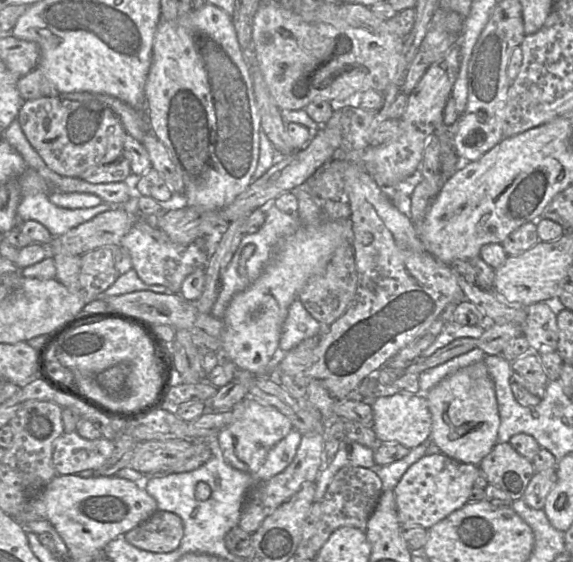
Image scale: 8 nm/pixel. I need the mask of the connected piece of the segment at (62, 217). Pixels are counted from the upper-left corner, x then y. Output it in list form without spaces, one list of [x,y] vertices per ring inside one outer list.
[[[39,192],[24,196],[17,214],[24,222],[34,220],[41,223],[53,237],[57,237],[102,212],[123,208],[122,205],[103,202],[93,208],[66,209],[54,205],[48,194]]]

